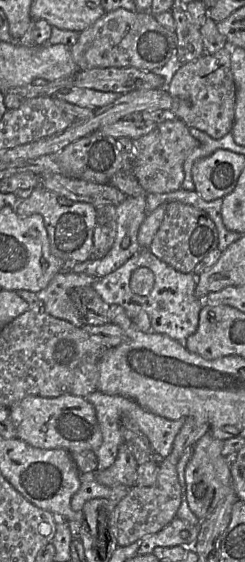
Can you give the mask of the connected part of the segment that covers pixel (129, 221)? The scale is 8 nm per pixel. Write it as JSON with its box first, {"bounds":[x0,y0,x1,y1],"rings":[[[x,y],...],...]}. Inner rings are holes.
{"bounds":[67,196,147,278],"rings":[[[127,196],[116,206],[116,216],[116,237],[106,256],[101,259],[72,263],[67,266],[68,269],[75,273],[102,278],[118,269],[140,250],[137,236],[147,216],[145,197]]]}

